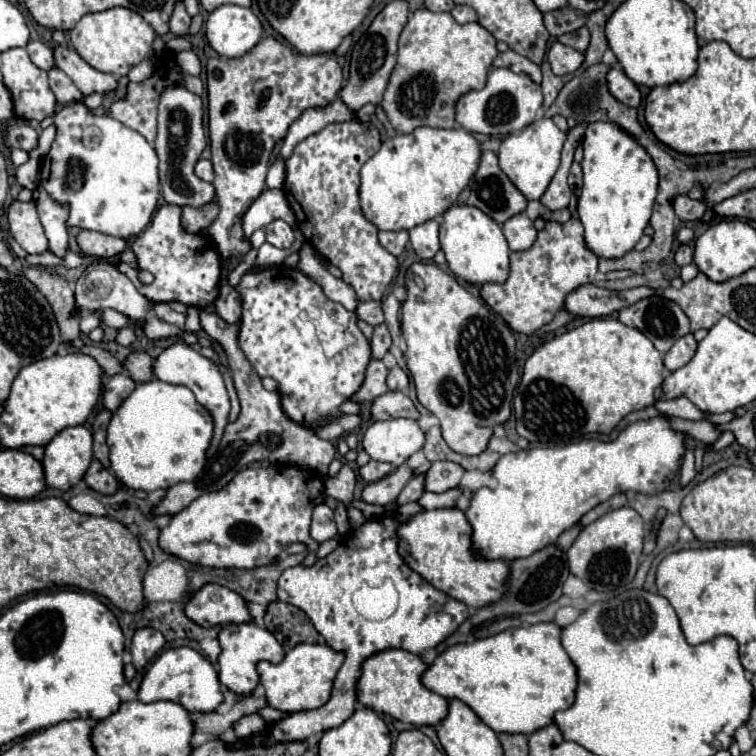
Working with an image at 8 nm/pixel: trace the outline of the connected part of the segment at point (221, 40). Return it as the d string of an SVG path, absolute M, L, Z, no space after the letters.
M224 4L206 20L208 44L228 58L238 58L258 44L262 24L250 8Z

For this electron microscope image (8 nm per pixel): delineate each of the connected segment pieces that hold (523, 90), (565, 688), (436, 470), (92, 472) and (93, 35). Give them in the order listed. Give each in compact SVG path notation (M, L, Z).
M492 68L488 82L482 90L472 90L458 98L456 122L472 134L508 136L534 122L536 112L542 108L542 90L526 74L516 74L508 68Z
M546 622L546 624L532 624L526 628L524 626L508 628L496 636L480 638L470 644L454 644L436 656L436 660L422 674L422 684L448 700L452 698L462 700L494 732L532 734L548 726L552 722L554 712L566 710L574 702L576 668L560 644L560 632L562 632L560 626L556 626L554 622Z
M434 462L432 468L426 472L424 490L428 492L448 492L452 488L458 488L460 480L464 476L464 470L454 462Z
M92 460L90 468L84 476L84 482L100 494L114 494L118 490L118 480L108 470L104 470L98 460Z
M110 8L96 14L86 14L70 30L70 42L74 50L96 70L114 76L126 76L132 66L140 64L152 52L152 42L156 34L150 24L136 12L128 8Z

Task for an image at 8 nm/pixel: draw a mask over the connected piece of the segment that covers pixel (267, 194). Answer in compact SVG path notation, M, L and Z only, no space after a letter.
M264 190L254 202L252 206L248 208L248 212L244 214L244 222L242 222L242 228L244 228L244 236L246 240L252 236L254 230L258 228L264 228L266 224L274 222L274 220L286 220L290 226L296 224L296 218L294 218L294 212L290 208L290 204L286 202L286 196L282 190Z

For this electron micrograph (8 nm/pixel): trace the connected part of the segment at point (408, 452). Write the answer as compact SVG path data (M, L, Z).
M408 418L374 422L362 438L362 448L372 460L394 464L394 468L404 464L422 446L424 432L416 420Z

